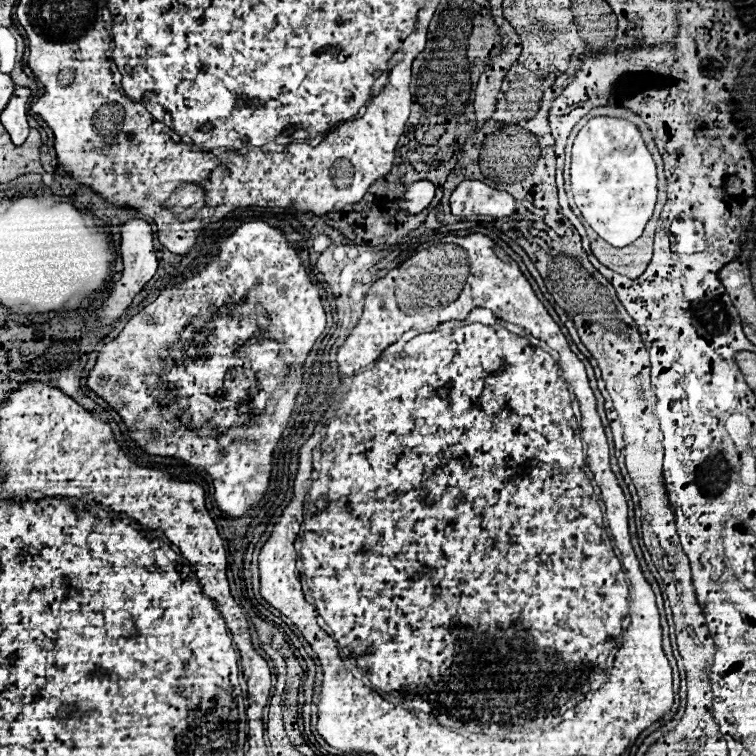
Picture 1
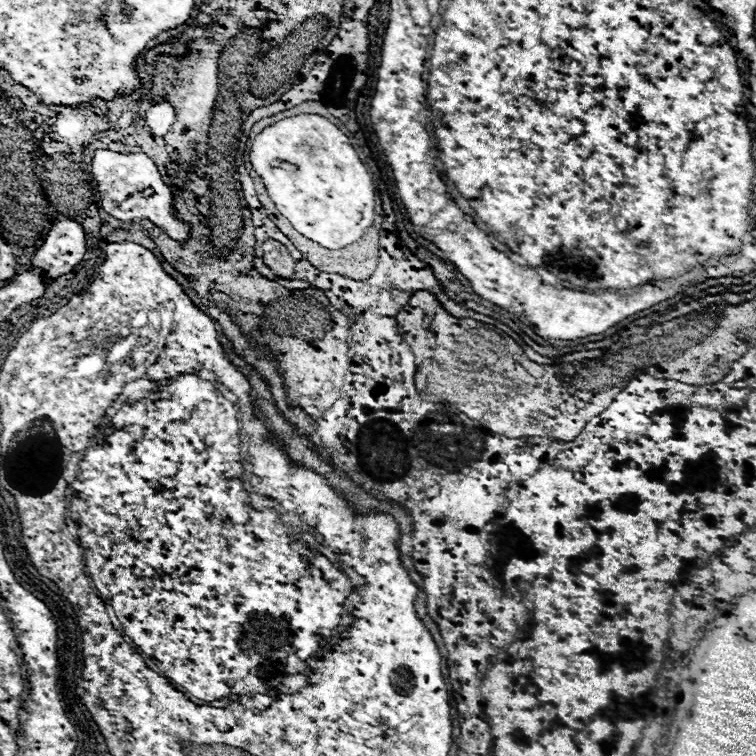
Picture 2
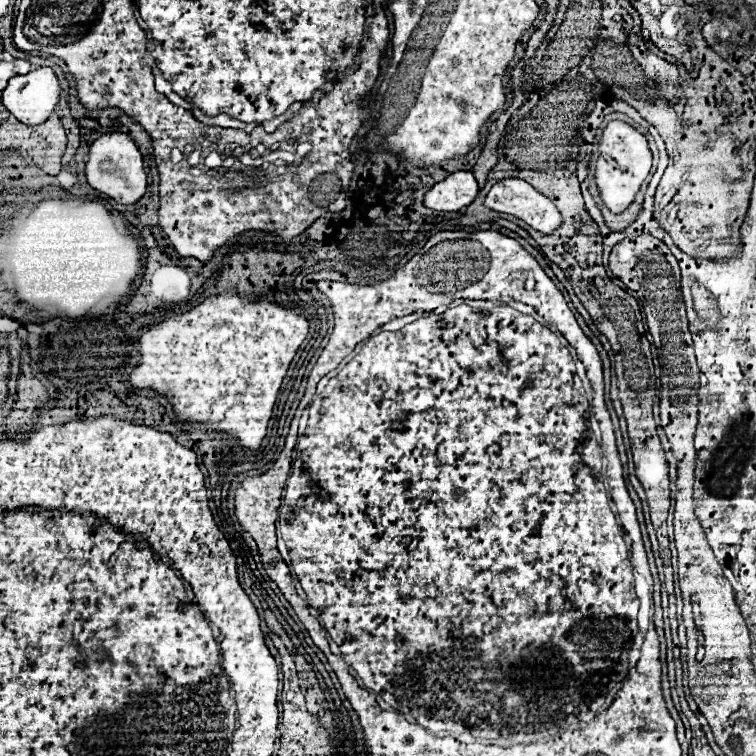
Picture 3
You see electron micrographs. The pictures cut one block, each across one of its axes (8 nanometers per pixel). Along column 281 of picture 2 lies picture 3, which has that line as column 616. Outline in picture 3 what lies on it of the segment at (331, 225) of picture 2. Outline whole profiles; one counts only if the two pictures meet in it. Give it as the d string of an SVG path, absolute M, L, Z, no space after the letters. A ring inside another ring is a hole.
M620 120L608 122L600 140L600 156L596 160L596 184L604 206L608 206L616 214L626 210L634 200L640 184L648 176L650 166L652 166L652 152L648 148L646 138L636 128Z

